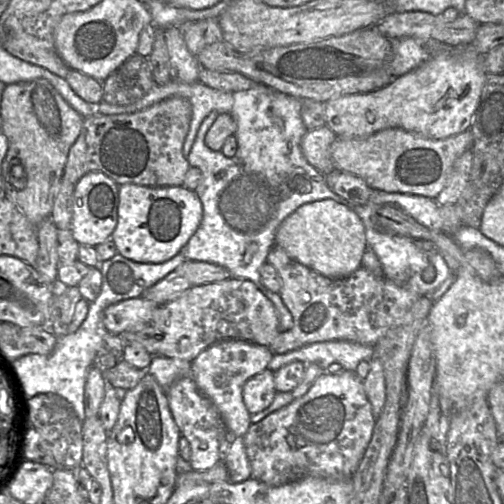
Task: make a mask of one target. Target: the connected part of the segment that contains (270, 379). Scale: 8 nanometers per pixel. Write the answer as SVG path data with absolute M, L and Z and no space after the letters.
M266 368L250 378L243 386L243 401L250 415L257 414L268 408L274 400L274 372Z

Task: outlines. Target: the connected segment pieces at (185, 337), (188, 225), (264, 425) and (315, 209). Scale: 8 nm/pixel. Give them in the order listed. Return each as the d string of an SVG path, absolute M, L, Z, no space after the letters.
M238 278L192 286L174 300L158 306L150 324L157 335L159 355L189 362L222 340L241 340L269 348L280 333L272 302L253 282Z
M121 184L118 190L117 224L110 239L123 257L138 263L159 264L183 251L198 229L202 216L200 199L194 191L184 186Z
M355 371L324 372L303 397L250 425L243 439L251 478L272 487L306 477L350 479L372 439L375 421L363 380Z
M326 199L304 204L286 217L275 234L275 245L296 262L327 278L344 278L362 264L365 226L348 206Z

